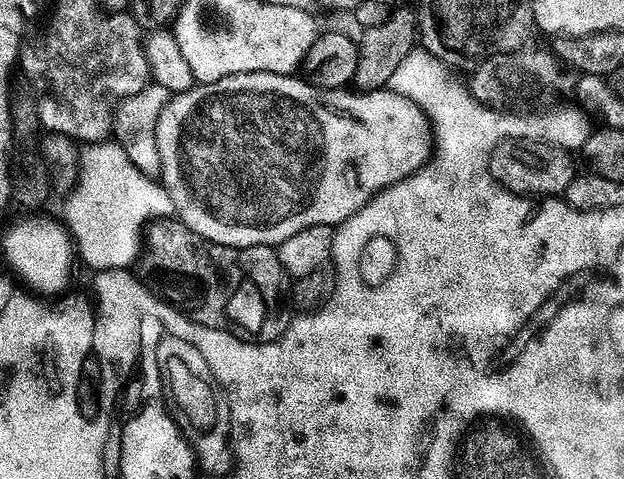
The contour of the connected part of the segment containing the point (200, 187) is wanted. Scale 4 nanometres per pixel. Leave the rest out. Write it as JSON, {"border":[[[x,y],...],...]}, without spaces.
{"border":[[[235,73],[217,81],[193,84],[191,89],[169,98],[164,111],[158,119],[156,142],[160,156],[159,180],[169,202],[176,204],[179,220],[189,225],[198,235],[219,245],[230,247],[250,247],[251,245],[281,245],[294,231],[311,225],[341,225],[350,215],[375,197],[381,189],[409,177],[415,169],[420,169],[434,152],[432,124],[428,117],[410,99],[392,92],[391,88],[349,91],[343,89],[320,89],[300,75],[286,73]]]}

